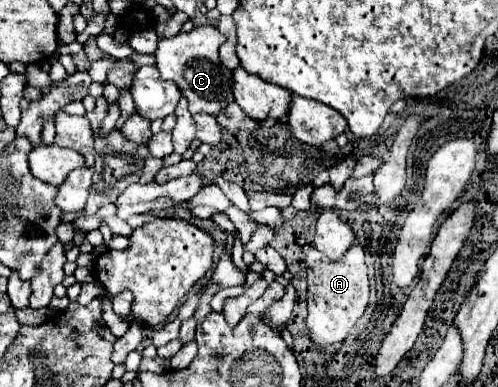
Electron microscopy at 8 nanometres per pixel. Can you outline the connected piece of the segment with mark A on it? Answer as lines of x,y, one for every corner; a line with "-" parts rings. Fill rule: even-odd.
351,245
351,249
343,255
339,261
331,261
323,253
319,253
315,247
307,253
307,327
309,327
309,339
323,347
339,343
347,337
349,329
355,325
355,321
365,313
365,307
369,303
369,279
367,279
367,265
363,261
363,247

